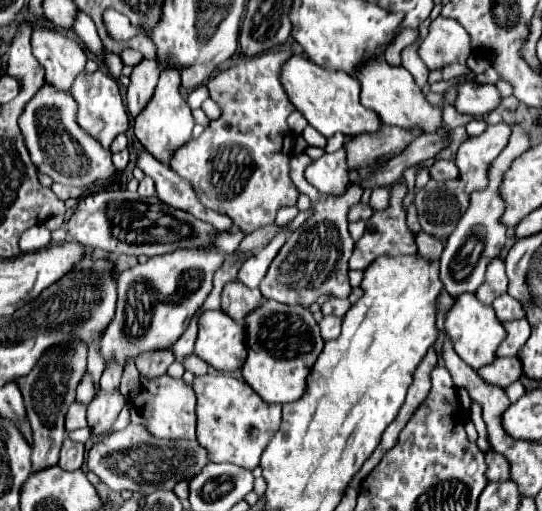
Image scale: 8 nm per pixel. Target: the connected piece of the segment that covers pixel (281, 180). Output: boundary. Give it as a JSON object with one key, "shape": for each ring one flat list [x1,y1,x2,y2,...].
{"shape":[[288,50,244,58,210,78,210,96,222,106,224,114,200,138,180,146,170,160,170,168,192,184,198,200,206,208,230,216,244,234,272,224,278,208,294,206,300,194,288,178,292,132,286,120,296,108,280,82,280,68,290,56]]}

